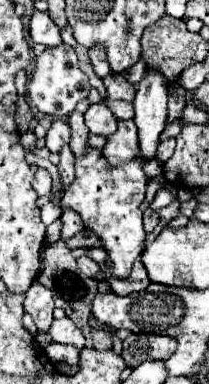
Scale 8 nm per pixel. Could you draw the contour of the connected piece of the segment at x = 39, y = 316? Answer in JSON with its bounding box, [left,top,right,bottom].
[24,280,54,334]

